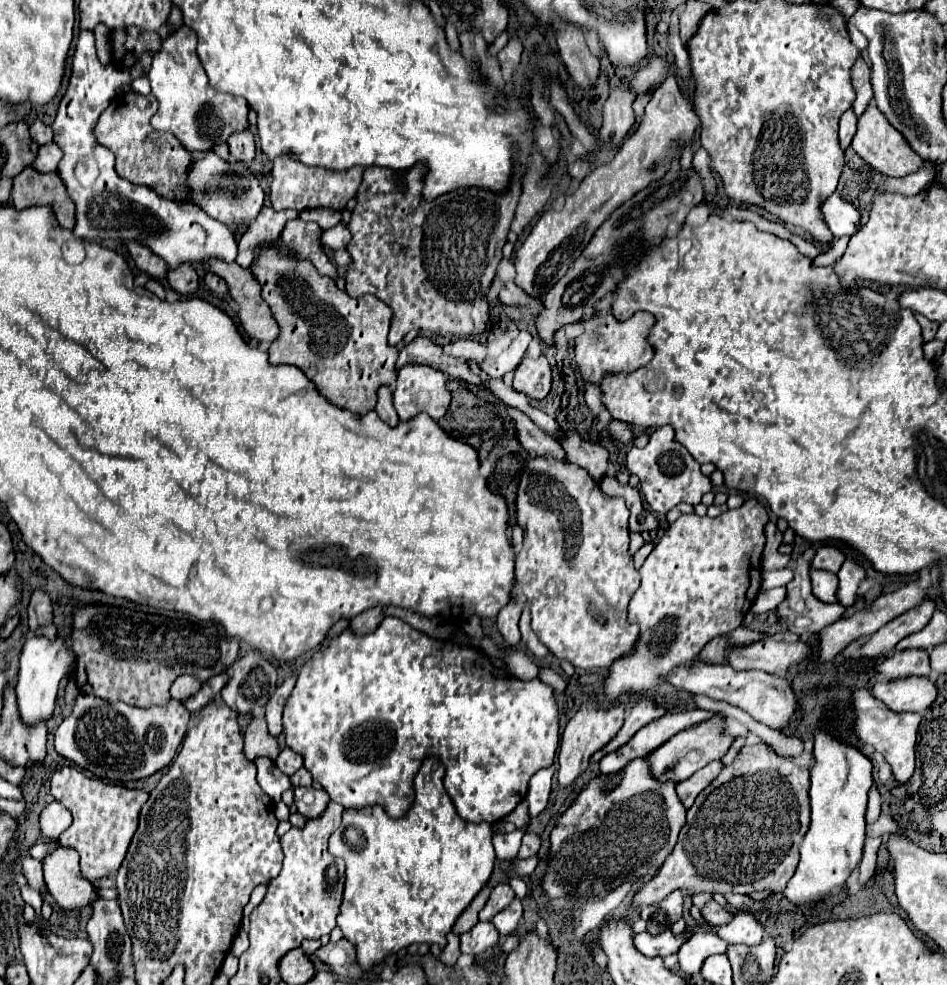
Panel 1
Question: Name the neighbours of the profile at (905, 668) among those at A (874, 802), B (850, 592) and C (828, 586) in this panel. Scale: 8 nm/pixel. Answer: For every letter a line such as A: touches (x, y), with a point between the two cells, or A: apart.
A: apart
B: apart
C: apart

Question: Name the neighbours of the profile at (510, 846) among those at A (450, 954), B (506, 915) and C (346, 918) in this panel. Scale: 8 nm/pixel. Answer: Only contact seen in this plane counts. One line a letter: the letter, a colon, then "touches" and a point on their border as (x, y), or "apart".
A: apart
B: apart
C: touches (493, 847)

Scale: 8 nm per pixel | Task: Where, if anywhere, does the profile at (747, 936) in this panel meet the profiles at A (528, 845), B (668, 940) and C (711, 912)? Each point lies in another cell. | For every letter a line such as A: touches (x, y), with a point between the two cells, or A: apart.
A: apart
B: apart
C: touches (728, 922)

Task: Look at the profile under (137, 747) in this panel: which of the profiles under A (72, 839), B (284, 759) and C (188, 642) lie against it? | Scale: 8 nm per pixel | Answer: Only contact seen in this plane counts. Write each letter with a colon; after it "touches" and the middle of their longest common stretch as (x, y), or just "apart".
A: touches (104, 779)
B: apart
C: touches (123, 701)

